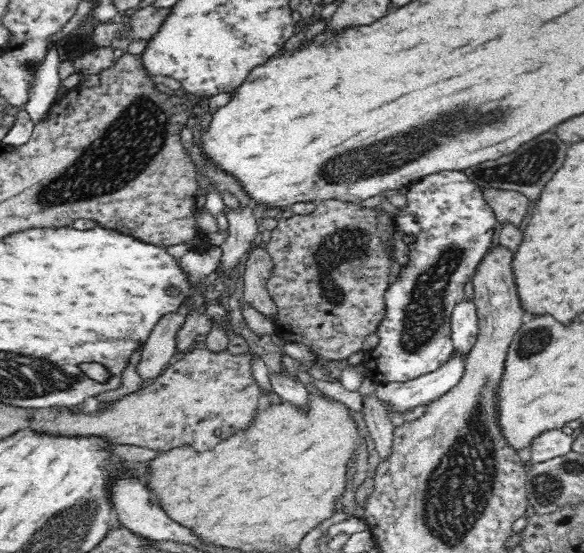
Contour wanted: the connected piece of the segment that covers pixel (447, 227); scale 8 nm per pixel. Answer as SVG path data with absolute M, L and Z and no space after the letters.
M442 171L436 174L429 174L428 176L422 177L418 182L410 183L401 189L406 196L406 206L400 208L391 208L392 213L395 213L395 219L393 220L393 225L396 230L400 230L403 234L408 236L414 236L416 241L409 244L409 255L408 263L405 266L401 266L398 277L394 282L390 282L386 292L384 293L384 302L386 307L384 318L380 321L379 327L375 330L376 336L379 338L379 342L373 350L370 350L371 358L368 356L363 356L363 365L366 368L366 373L368 377L377 384L386 384L388 382L408 382L418 378L423 374L428 374L428 372L435 371L440 368L451 356L454 350L454 343L451 339L451 316L453 308L456 306L457 302L466 300L464 295L464 285L466 282L471 280L474 276L476 267L482 262L486 252L490 250L492 246L492 236L494 236L494 230L497 223L497 218L495 217L495 212L493 208L486 202L483 197L483 192L481 188L472 182L467 174L462 171Z

